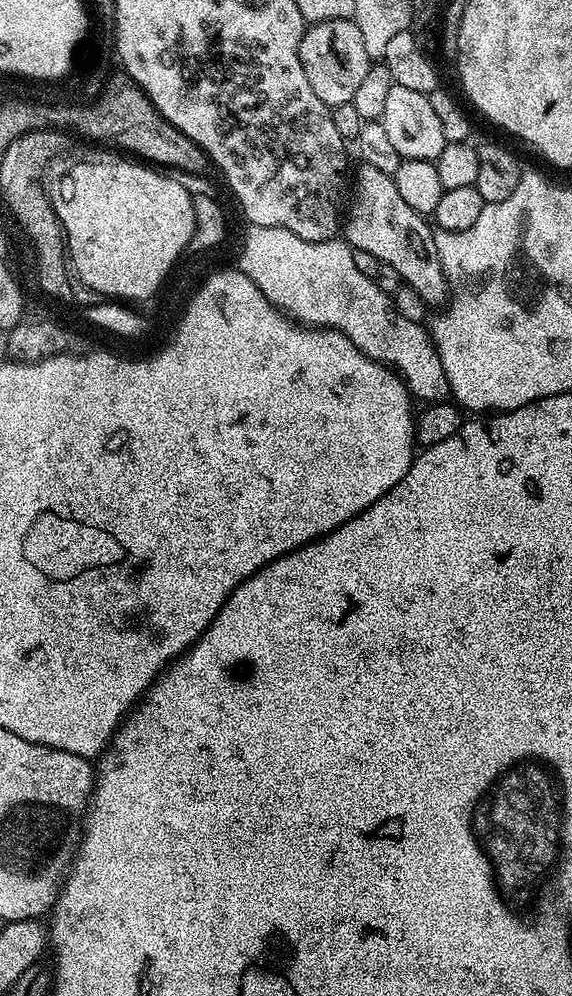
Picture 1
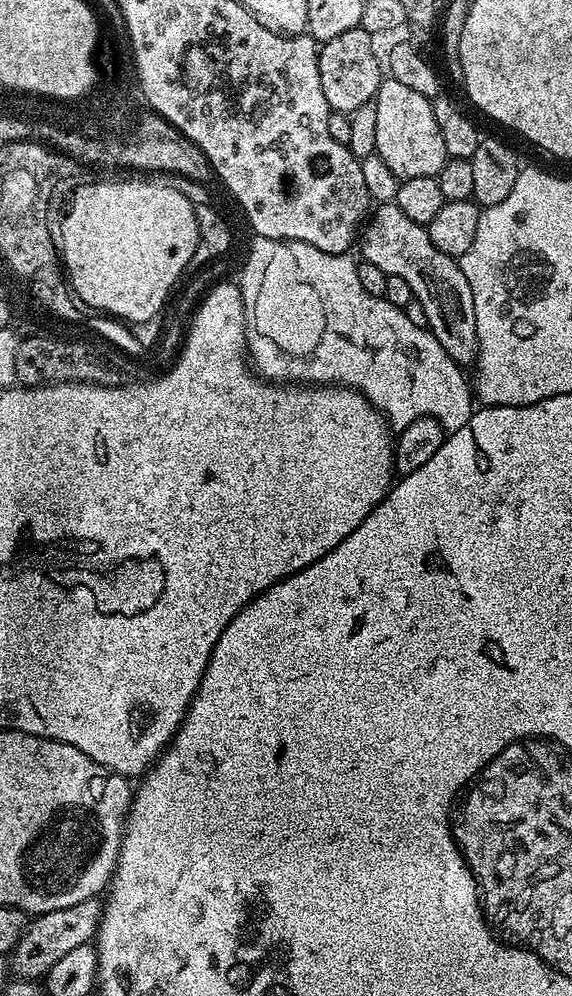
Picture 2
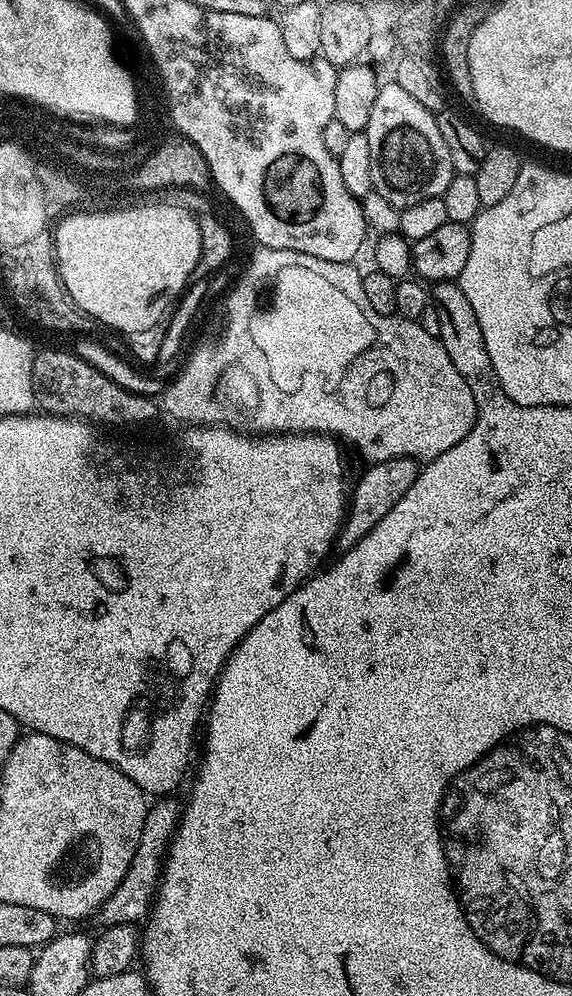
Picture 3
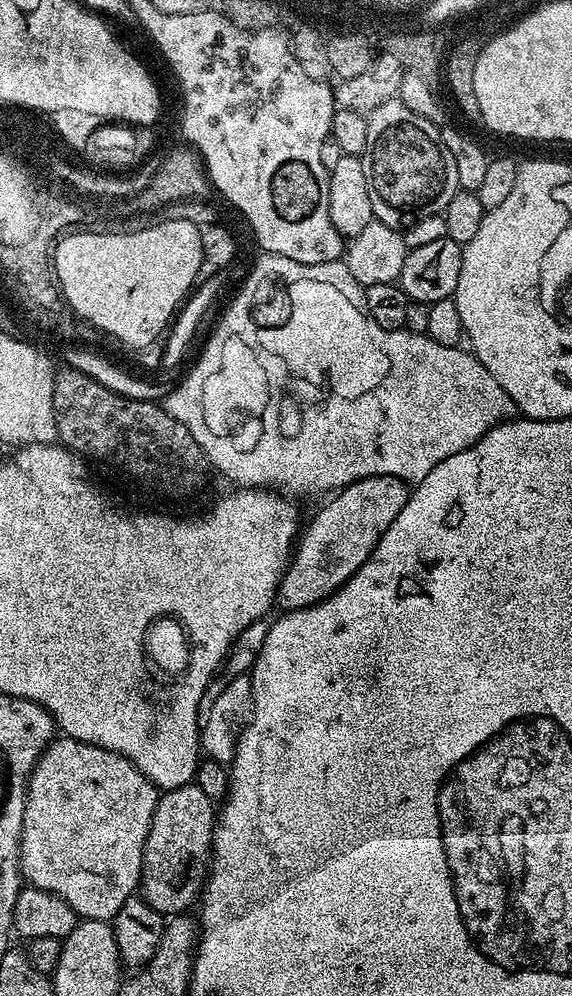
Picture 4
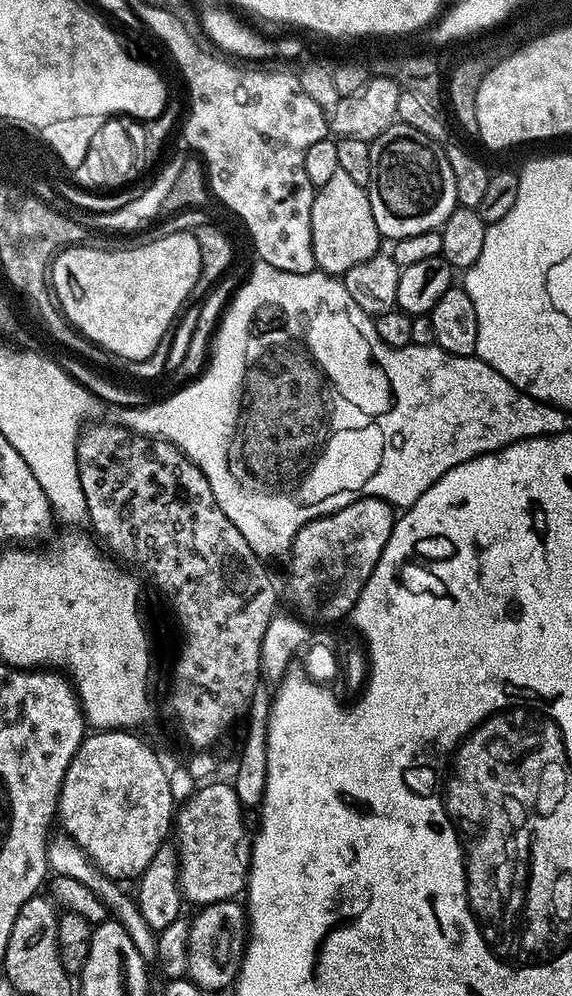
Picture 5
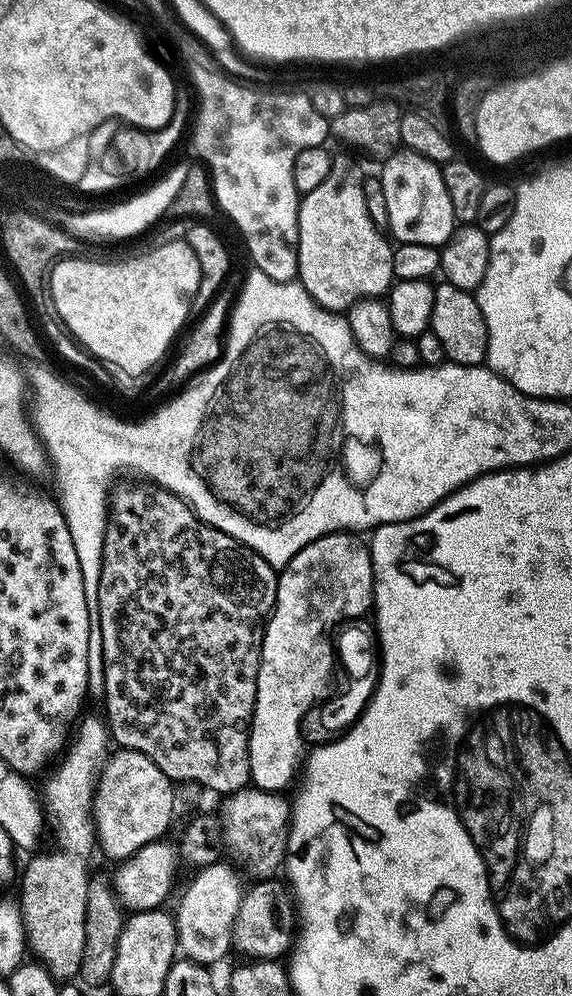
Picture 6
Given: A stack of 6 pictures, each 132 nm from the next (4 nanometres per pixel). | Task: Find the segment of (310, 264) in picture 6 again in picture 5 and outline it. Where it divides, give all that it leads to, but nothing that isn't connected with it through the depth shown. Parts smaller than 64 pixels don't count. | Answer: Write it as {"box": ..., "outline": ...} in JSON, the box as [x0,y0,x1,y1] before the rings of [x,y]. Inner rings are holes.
{"box":[310,172,382,277],"outline":[[[345,172],[333,174],[326,186],[315,189],[310,226],[317,269],[329,276],[343,277],[345,272],[366,262],[382,248],[382,237],[374,222],[374,210],[365,185],[354,182]]]}

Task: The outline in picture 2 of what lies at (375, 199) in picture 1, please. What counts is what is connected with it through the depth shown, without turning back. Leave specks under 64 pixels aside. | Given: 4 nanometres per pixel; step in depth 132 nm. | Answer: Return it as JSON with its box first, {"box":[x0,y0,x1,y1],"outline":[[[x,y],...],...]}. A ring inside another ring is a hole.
{"box":[358,202,480,358],"outline":[[[384,202],[379,206],[381,208],[377,212],[375,209],[371,213],[370,219],[363,225],[362,235],[358,240],[358,248],[364,251],[363,259],[381,268],[388,276],[402,278],[410,285],[413,301],[417,305],[420,303],[420,308],[424,311],[425,321],[423,320],[423,323],[432,336],[438,338],[438,342],[442,346],[442,350],[446,350],[446,354],[450,354],[454,358],[475,357],[476,351],[480,349],[480,343],[478,342],[478,326],[474,318],[474,294],[470,290],[470,282],[466,278],[466,274],[462,274],[459,259],[442,254],[442,250],[438,250],[438,246],[434,246],[434,242],[430,242],[427,227],[406,218],[406,214],[402,214],[402,210],[395,202]]]}

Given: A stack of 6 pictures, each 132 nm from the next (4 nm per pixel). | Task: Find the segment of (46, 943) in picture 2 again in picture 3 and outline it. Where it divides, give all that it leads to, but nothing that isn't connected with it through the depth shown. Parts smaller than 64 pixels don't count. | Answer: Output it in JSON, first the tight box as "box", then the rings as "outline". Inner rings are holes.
{"box":[98,798,182,925],"outline":[[[160,798],[149,807],[144,819],[144,833],[138,842],[138,850],[134,850],[134,858],[126,878],[106,898],[101,906],[98,919],[101,925],[130,924],[135,925],[136,920],[143,921],[150,911],[150,905],[155,897],[156,889],[162,879],[162,863],[168,853],[168,845],[173,836],[176,835],[176,825],[180,823],[182,811],[181,801],[172,800],[176,798]]]}

